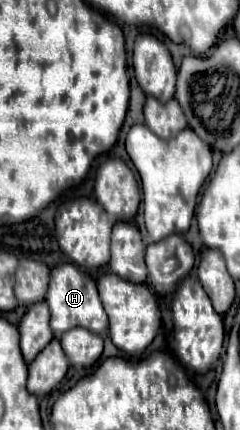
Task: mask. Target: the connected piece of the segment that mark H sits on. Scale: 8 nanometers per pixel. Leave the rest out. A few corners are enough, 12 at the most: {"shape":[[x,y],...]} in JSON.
{"shape":[[73,264],[51,270],[47,304],[55,338],[107,330],[97,286]]}

